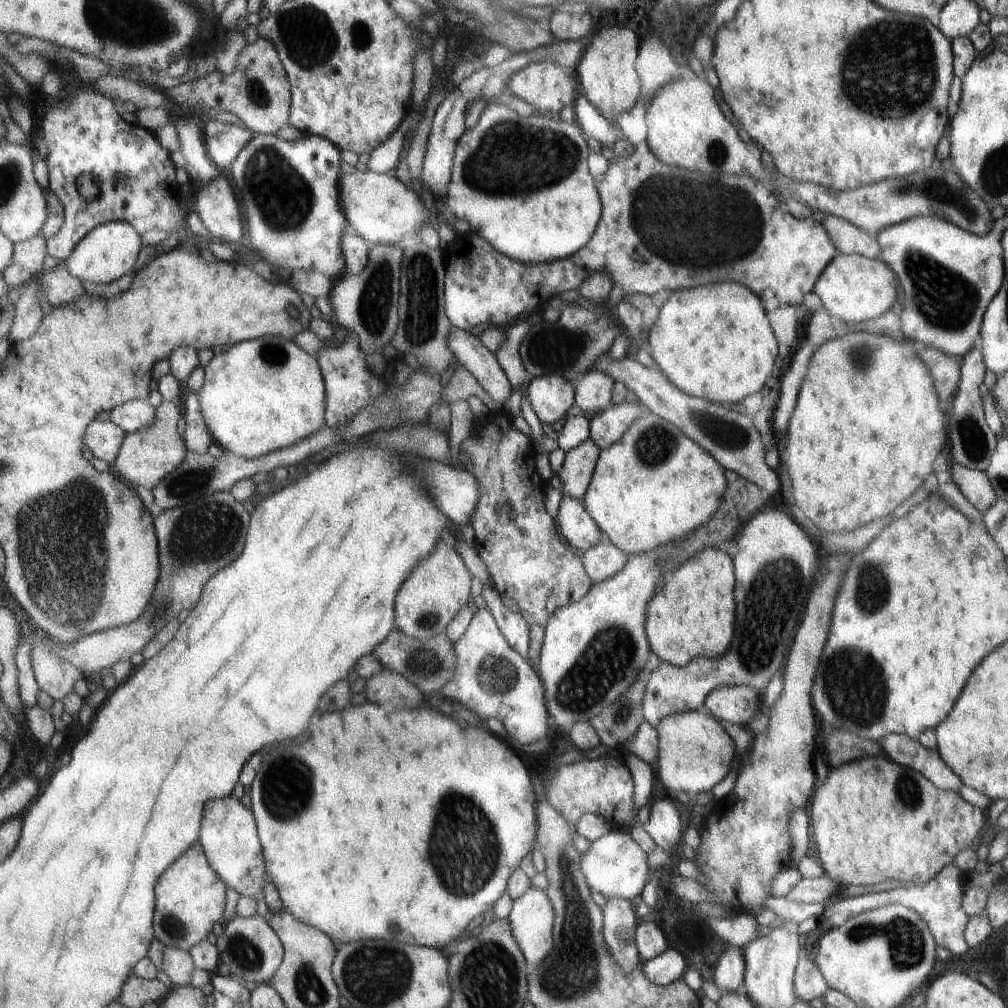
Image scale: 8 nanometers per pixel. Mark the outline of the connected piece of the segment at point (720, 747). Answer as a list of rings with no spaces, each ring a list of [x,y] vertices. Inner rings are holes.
[[[700,710],[678,713],[664,718],[657,729],[661,740],[659,774],[671,794],[681,790],[688,794],[710,792],[711,788],[724,780],[730,772],[732,760],[735,759],[736,747],[732,738],[728,736],[713,715]]]

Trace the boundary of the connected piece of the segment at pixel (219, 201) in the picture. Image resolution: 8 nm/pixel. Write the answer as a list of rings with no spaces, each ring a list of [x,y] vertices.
[[[224,176],[194,194],[193,210],[202,218],[214,240],[240,242],[244,234],[244,212],[236,190]]]

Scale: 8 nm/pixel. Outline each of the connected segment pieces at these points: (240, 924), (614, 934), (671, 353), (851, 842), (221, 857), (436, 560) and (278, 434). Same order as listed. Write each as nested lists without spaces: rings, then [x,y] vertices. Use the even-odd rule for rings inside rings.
[[[236,916],[233,921],[224,925],[224,934],[218,938],[218,946],[222,955],[222,964],[231,968],[232,976],[255,983],[272,982],[287,956],[283,939],[272,928],[264,916],[252,918]]]
[[[607,899],[605,910],[605,937],[611,946],[613,957],[620,963],[624,972],[629,975],[644,965],[644,958],[639,949],[637,934],[640,920],[636,915],[637,906],[630,899]]]
[[[734,281],[724,282],[724,284],[710,283],[700,286],[700,288],[692,288],[692,290],[672,292],[670,298],[660,308],[659,320],[650,331],[649,347],[651,355],[657,364],[672,379],[672,382],[679,386],[686,394],[726,406],[742,402],[746,396],[750,396],[754,392],[760,392],[766,384],[766,379],[771,376],[770,373],[772,368],[774,368],[774,364],[776,364],[776,357],[778,356],[778,343],[772,327],[768,324],[768,318],[766,318],[766,312],[762,308],[762,304],[760,304],[760,298],[756,298],[756,294],[747,286]]]
[[[866,756],[860,760],[839,766],[837,769],[829,769],[828,781],[816,786],[807,811],[811,820],[812,846],[818,851],[815,857],[820,860],[822,868],[824,868],[828,876],[838,882],[840,886],[843,886],[844,889],[848,886],[862,886],[862,884],[868,886],[868,884],[875,885],[880,882],[886,886],[892,886],[896,883],[925,884],[930,882],[945,866],[953,862],[958,852],[972,847],[972,842],[976,840],[976,836],[986,826],[986,818],[982,813],[982,809],[968,803],[959,793],[936,788],[922,773],[903,767],[884,757]]]
[[[222,798],[222,800],[208,802],[204,812],[204,830],[202,830],[200,842],[207,850],[211,865],[228,886],[241,895],[256,900],[266,899],[267,859],[252,808],[244,806],[238,798]]]
[[[444,537],[436,543],[435,549],[415,566],[408,580],[402,586],[397,598],[397,626],[412,638],[429,641],[446,633],[452,621],[462,610],[468,608],[473,596],[474,576],[466,566],[462,554],[448,544]]]
[[[281,336],[246,341],[216,356],[206,368],[206,383],[200,391],[200,398],[216,442],[226,452],[247,459],[259,459],[298,445],[318,433],[327,422],[327,379],[319,358],[296,341]]]

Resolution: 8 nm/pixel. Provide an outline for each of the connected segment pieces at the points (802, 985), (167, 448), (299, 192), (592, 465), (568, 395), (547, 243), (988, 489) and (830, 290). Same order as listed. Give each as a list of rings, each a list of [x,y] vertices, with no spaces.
[[[799,954],[795,975],[793,976],[794,992],[804,1003],[810,1003],[814,998],[821,999],[830,989],[822,973],[817,969],[811,955]]]
[[[164,401],[157,408],[155,424],[127,436],[120,453],[115,471],[134,485],[144,486],[153,491],[167,476],[184,464],[189,453],[187,442],[180,436],[182,410],[179,402]]]
[[[256,134],[239,154],[231,168],[233,180],[242,191],[248,209],[249,236],[252,249],[262,254],[272,266],[280,282],[289,285],[294,270],[317,271],[332,280],[334,285],[347,275],[347,258],[343,251],[344,233],[350,224],[339,203],[339,178],[342,174],[342,150],[327,138],[309,135],[287,141],[277,135]]]
[[[592,438],[582,446],[567,451],[562,470],[563,496],[585,502],[602,451]]]
[[[564,375],[535,377],[529,386],[529,399],[540,418],[558,428],[577,404],[577,390]]]
[[[499,101],[490,103],[478,126],[460,139],[449,210],[488,238],[499,251],[529,265],[559,261],[579,253],[595,237],[603,221],[603,198],[588,166],[590,144],[578,124],[544,116],[523,117]]]
[[[954,463],[949,470],[952,482],[962,496],[977,508],[981,514],[996,503],[997,496],[985,471],[971,469],[960,463]]]
[[[852,253],[836,255],[825,266],[813,288],[824,308],[847,324],[875,325],[881,314],[890,310],[900,289],[895,272],[881,259],[871,259]]]

